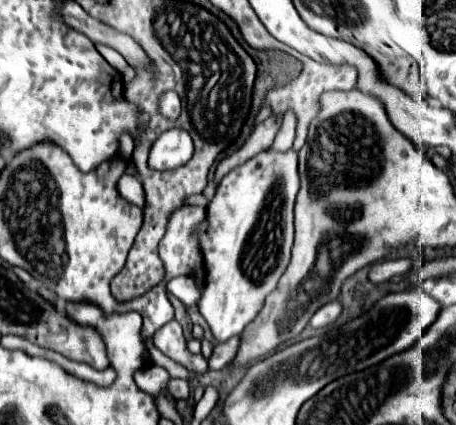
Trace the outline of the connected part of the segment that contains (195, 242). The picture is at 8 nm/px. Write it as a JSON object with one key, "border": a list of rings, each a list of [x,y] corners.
{"border":[[[185,206],[169,218],[169,228],[159,244],[159,256],[167,270],[167,280],[191,274],[193,268],[203,264],[199,246],[199,228],[205,220],[205,210],[199,206]]]}

